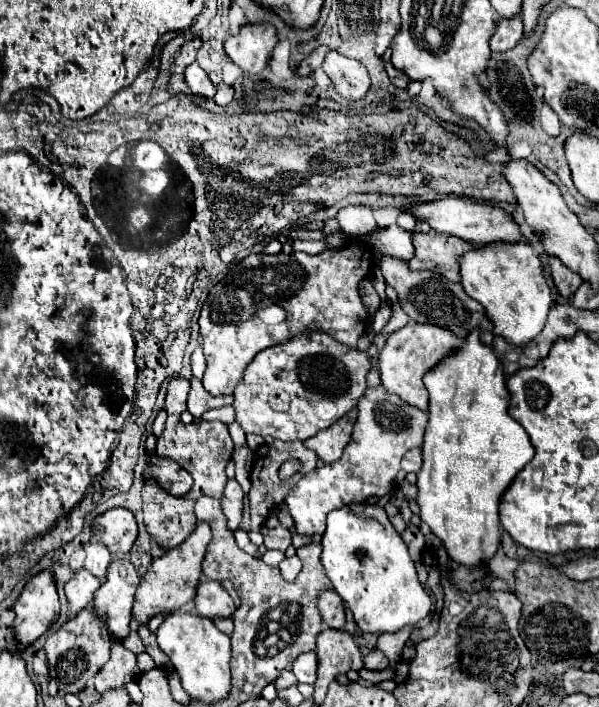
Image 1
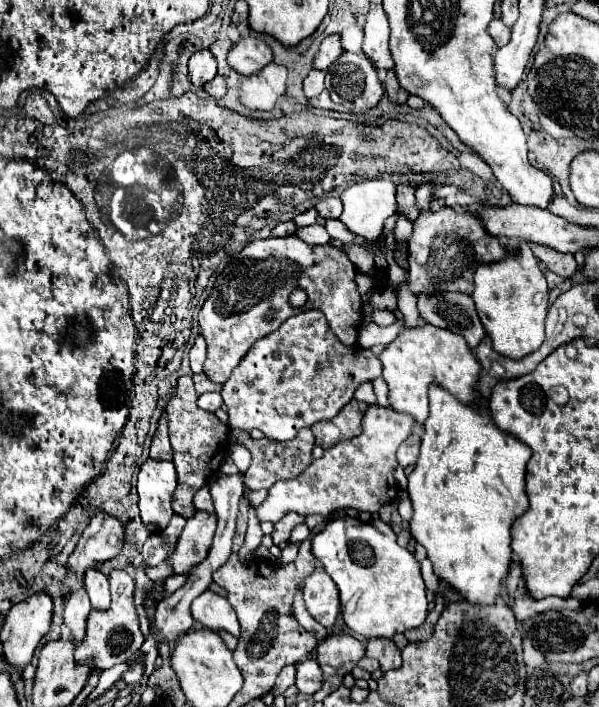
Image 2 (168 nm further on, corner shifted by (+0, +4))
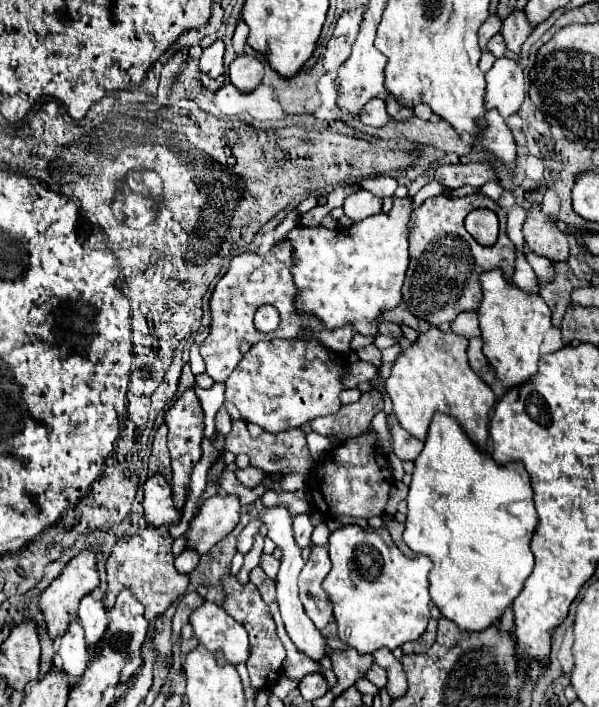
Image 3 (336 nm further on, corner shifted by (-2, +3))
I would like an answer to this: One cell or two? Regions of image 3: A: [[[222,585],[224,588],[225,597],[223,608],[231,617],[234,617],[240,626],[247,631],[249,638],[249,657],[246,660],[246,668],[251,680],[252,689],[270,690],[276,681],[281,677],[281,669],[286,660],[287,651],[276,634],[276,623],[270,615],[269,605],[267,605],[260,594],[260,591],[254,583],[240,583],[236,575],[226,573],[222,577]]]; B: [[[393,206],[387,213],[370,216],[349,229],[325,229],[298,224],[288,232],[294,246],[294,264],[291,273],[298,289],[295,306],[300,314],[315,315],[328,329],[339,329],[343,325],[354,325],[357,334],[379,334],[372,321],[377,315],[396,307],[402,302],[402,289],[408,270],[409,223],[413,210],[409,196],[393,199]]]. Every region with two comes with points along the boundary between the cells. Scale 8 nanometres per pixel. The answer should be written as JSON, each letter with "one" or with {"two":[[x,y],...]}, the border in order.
{"A":"one","B":"one"}

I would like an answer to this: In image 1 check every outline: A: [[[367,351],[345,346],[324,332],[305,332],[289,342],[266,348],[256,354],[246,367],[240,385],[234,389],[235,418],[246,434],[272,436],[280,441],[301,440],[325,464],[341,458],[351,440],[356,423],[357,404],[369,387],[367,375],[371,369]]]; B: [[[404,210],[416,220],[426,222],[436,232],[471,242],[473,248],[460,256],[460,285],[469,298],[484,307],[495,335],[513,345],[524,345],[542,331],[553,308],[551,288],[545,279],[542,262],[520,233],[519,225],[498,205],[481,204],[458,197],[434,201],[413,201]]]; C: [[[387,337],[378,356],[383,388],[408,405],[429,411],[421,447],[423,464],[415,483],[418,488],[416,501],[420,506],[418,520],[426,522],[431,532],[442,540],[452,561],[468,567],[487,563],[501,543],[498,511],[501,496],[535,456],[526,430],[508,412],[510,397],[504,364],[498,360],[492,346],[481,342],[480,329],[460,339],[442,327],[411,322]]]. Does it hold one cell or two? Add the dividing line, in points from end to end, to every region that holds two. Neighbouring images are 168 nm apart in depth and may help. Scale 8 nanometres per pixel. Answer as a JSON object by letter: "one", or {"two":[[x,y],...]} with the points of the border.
{"A":{"two":[[356,408],[353,407],[328,427],[320,429],[303,441]]},"B":{"two":[[524,241],[490,241],[482,245],[473,245]]},"C":{"two":[[463,339],[460,345],[442,357],[422,377],[423,384],[428,392],[428,409]]}}

